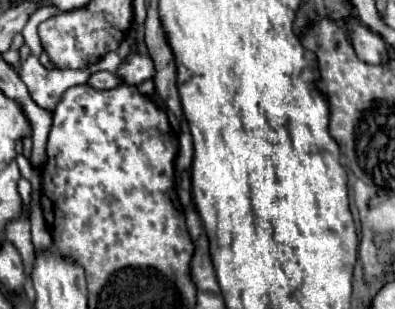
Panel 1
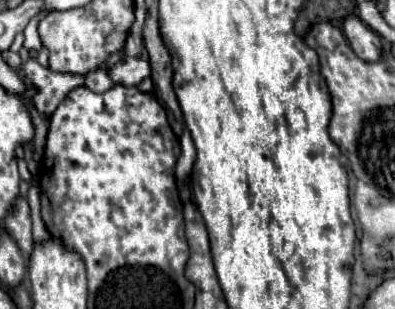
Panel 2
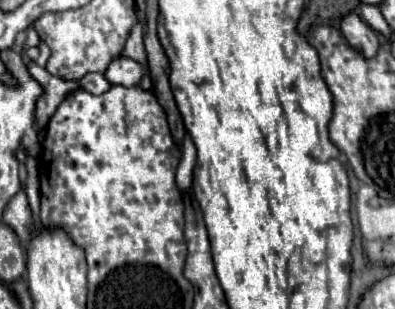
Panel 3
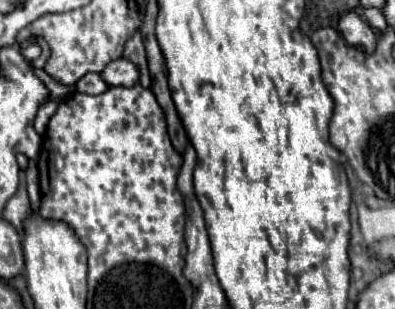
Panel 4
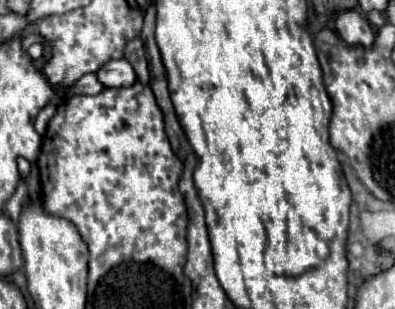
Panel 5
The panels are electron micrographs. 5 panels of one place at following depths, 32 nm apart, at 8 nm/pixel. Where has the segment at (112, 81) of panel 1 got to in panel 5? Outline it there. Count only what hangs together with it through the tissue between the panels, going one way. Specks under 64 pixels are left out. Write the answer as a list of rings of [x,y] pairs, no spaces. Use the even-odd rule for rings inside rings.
[[[86,74],[76,84],[66,88],[66,96],[74,96],[74,94],[98,94],[102,90],[104,90],[104,86],[96,80],[96,74]]]

